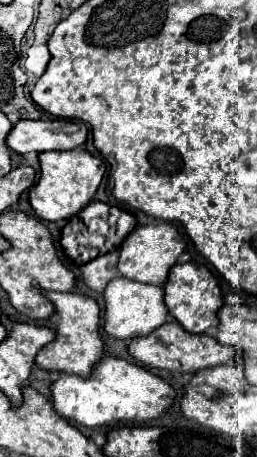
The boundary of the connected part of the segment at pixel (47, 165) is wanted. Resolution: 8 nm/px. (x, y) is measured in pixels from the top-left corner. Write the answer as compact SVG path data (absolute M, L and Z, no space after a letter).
M76 150L44 152L38 158L40 158L42 174L40 174L40 180L34 184L34 188L30 190L30 196L28 196L36 216L42 220L56 222L56 220L68 220L74 214L78 214L80 210L84 210L90 204L92 196L96 194L96 190L102 182L102 176L106 172L104 162L94 158L88 152L76 152Z

